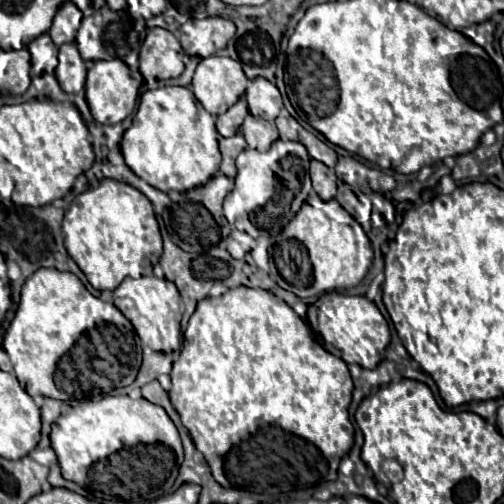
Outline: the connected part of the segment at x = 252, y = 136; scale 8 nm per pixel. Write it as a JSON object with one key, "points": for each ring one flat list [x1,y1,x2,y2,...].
{"points":[[248,114,248,118,242,124,242,134,248,142,250,148,256,148,260,152,268,150,268,146,278,140,278,130,276,130,275,122,268,122,255,118,252,114]]}

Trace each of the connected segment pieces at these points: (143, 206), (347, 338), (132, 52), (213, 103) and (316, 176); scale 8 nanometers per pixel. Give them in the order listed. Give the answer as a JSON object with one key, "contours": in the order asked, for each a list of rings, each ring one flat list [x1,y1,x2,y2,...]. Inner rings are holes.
{"contours":[[[104,178,98,188,90,188,74,198,68,212,64,214,62,232,64,232,64,246,68,254,86,274,88,282,100,292,118,288,118,284,124,278,150,276,152,266,158,262,162,254,162,236,160,236,160,228,148,198,144,198,144,194,140,194,136,188,110,178]],[[340,292,322,294,308,306,308,322,318,336,320,344,346,364,360,364,362,368,376,368,384,360,386,346,390,344,388,322,382,312,366,296,344,296]],[[102,6,92,16,82,18,82,24,76,34,76,46,80,56,88,60,108,60,120,58,124,60,134,72,138,70,138,50,140,50,140,34,134,28,134,20,128,12,114,12,108,6]],[[224,56,200,60,192,80,194,96,212,116,224,114,224,110,236,104,246,86,248,78,244,76,240,62]],[[318,160,310,162,310,178,316,194,322,200,332,200,336,196,336,174]]]}

